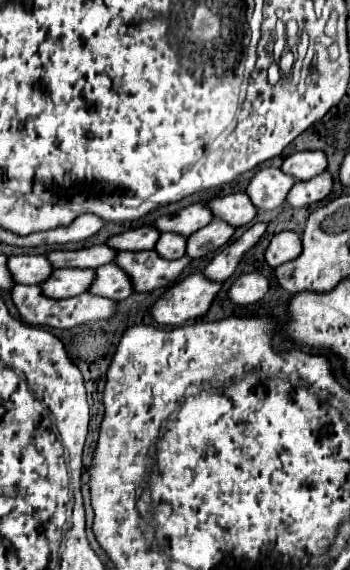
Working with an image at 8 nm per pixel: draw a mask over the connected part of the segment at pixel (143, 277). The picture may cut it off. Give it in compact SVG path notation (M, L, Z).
M118 251L114 263L130 277L134 291L142 293L174 283L182 269L190 263L190 257L166 261L154 251Z

